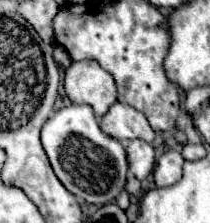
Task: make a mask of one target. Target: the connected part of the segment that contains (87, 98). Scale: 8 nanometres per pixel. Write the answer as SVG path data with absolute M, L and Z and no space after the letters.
M77 61L65 73L65 91L73 103L87 103L97 115L105 115L117 101L117 85L97 61Z

